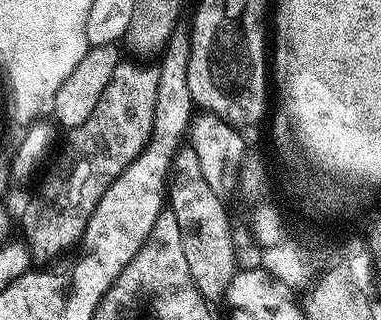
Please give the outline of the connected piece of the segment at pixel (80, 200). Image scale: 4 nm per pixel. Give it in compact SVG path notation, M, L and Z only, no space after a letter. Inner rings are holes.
M122 59L119 67L115 67L115 75L111 75L111 83L107 83L107 91L99 99L95 111L87 118L87 123L68 130L65 146L57 157L57 162L49 169L49 174L41 181L37 194L29 201L25 214L21 217L21 225L25 228L23 234L27 242L30 254L37 257L38 262L49 263L52 257L60 255L64 249L69 249L80 242L81 236L85 234L87 223L107 187L119 176L129 164L141 154L149 137L153 134L155 123L155 99L159 95L159 73L160 68L156 64L140 65L137 59Z

